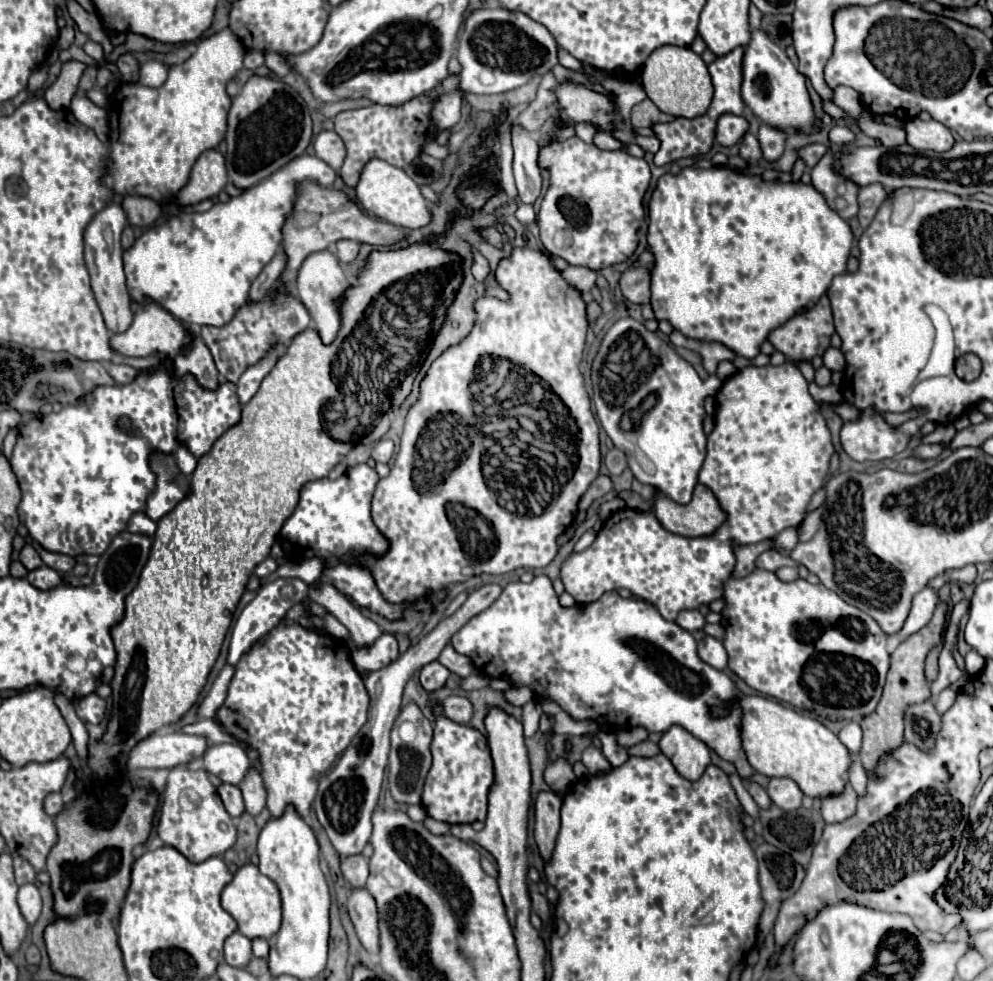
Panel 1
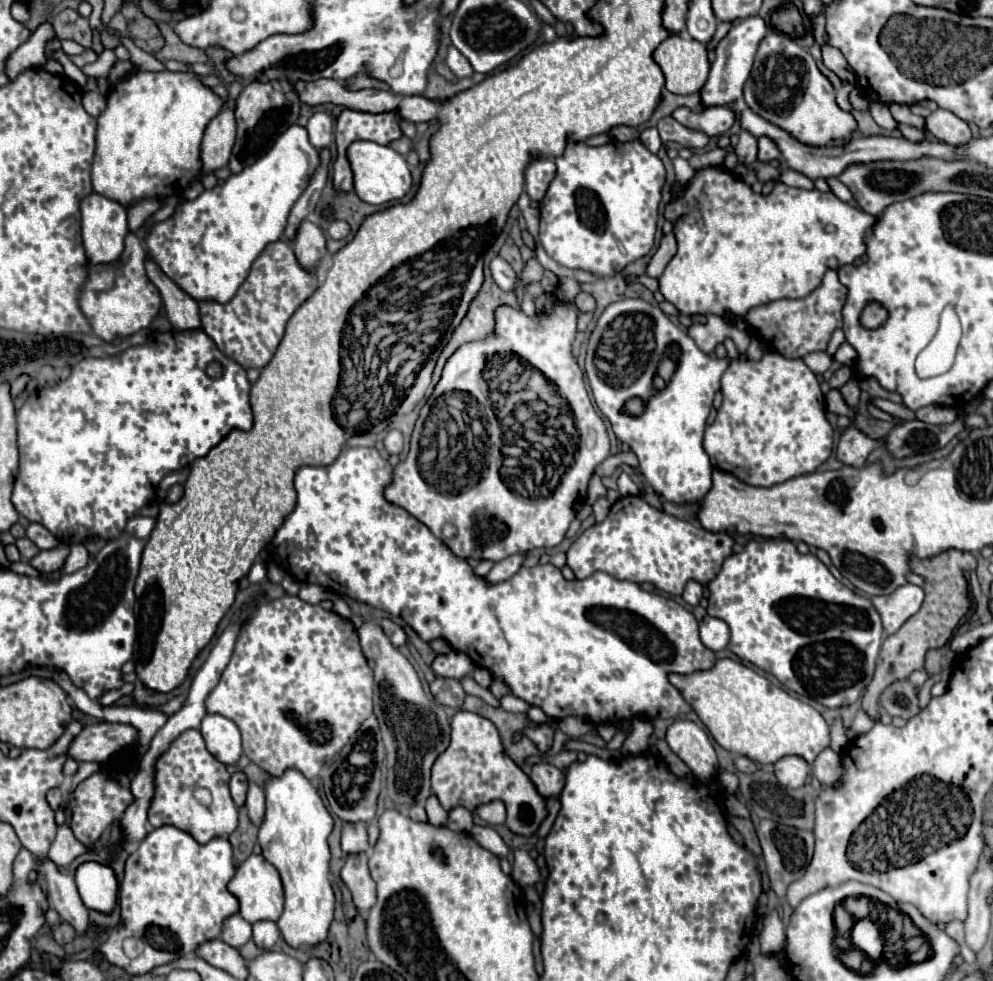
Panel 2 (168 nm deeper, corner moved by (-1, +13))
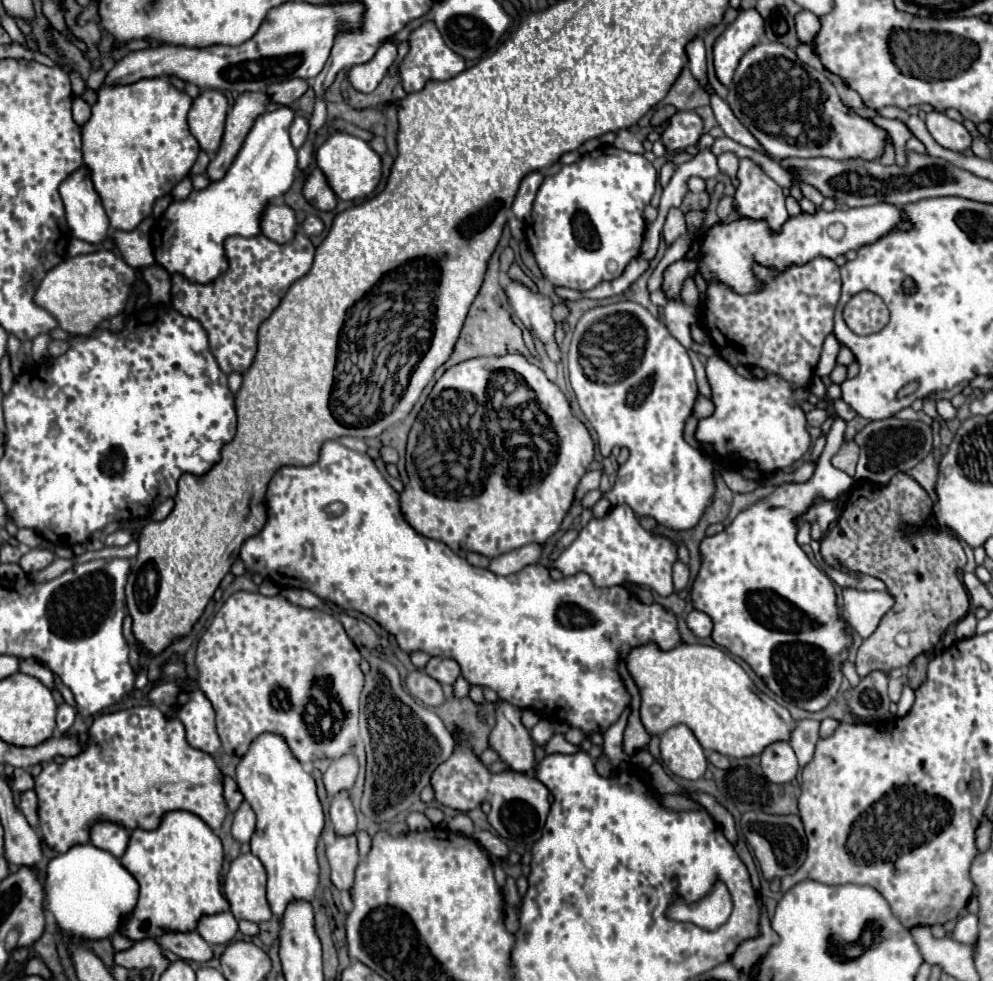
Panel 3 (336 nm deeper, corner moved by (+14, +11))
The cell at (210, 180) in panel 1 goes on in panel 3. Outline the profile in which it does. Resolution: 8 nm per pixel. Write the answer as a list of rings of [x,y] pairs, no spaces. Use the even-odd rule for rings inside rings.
[[[202,90],[200,96],[194,98],[188,112],[188,126],[202,150],[214,152],[220,146],[226,114],[228,98],[220,90]]]

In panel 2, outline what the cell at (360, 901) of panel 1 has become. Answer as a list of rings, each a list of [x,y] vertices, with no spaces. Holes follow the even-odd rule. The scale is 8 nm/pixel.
[[[367,854],[347,856],[347,862],[341,870],[341,880],[351,890],[357,910],[361,914],[367,914],[375,904],[375,882],[369,876]]]

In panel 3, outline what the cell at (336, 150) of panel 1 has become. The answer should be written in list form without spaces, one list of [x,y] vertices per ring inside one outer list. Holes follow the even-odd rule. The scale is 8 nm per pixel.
[[[296,116],[292,126],[290,126],[290,138],[292,138],[292,146],[294,148],[300,148],[306,138],[308,138],[308,132],[310,132],[310,124],[304,116]]]

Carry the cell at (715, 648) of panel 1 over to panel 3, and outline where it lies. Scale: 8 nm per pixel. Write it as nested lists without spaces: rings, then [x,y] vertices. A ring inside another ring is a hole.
[[[692,610],[688,616],[686,616],[686,622],[690,626],[690,630],[700,636],[700,638],[708,638],[710,632],[712,632],[712,618],[700,610]]]

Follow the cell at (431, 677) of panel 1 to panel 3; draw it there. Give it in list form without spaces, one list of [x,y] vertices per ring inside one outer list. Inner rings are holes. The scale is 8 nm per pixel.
[[[430,658],[424,670],[440,684],[454,684],[454,680],[460,676],[460,666],[450,658]]]

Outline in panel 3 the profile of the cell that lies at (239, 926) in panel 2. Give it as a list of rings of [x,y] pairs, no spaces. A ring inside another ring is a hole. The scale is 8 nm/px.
[[[230,912],[202,916],[196,924],[196,932],[208,944],[228,944],[238,932],[238,922]]]

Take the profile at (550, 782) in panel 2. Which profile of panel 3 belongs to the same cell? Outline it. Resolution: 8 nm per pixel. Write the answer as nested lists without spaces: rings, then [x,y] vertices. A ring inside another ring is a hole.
[[[506,700],[496,702],[496,726],[488,736],[488,748],[494,748],[516,772],[530,772],[536,766],[534,742],[528,728],[520,722],[522,710]]]

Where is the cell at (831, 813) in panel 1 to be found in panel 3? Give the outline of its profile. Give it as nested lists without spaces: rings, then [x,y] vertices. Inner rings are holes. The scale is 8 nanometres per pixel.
[[[798,720],[796,722],[796,728],[792,730],[792,736],[790,736],[790,746],[794,748],[800,766],[806,766],[812,760],[816,742],[820,738],[818,730],[820,730],[820,722],[816,722],[816,720]]]

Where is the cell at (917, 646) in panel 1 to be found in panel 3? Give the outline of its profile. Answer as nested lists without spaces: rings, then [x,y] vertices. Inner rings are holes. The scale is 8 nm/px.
[[[898,472],[884,486],[856,480],[848,490],[840,518],[820,544],[820,554],[828,566],[876,576],[894,596],[894,606],[884,614],[874,634],[858,648],[856,670],[860,678],[874,670],[890,672],[892,668],[904,668],[918,654],[932,652],[946,628],[962,620],[970,610],[968,592],[956,574],[958,554],[964,554],[962,544],[948,528],[926,526],[932,508],[934,502],[928,492],[906,472]],[[902,632],[908,634],[906,646],[896,642]]]

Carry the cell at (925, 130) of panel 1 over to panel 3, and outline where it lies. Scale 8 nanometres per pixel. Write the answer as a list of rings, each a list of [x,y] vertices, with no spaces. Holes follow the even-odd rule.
[[[930,112],[926,116],[926,126],[932,134],[932,138],[954,152],[964,152],[972,146],[972,134],[964,128],[964,124],[948,118],[942,112]]]

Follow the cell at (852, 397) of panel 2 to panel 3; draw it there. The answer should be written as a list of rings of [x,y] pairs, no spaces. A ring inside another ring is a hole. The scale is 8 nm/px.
[[[836,418],[826,436],[822,456],[816,462],[814,476],[808,482],[778,486],[770,496],[742,510],[720,534],[702,540],[702,564],[690,592],[694,608],[706,612],[714,622],[712,640],[718,646],[726,648],[730,654],[742,658],[778,698],[784,698],[786,702],[792,702],[808,712],[818,712],[826,708],[828,702],[838,694],[842,682],[842,664],[848,658],[852,638],[846,632],[846,622],[838,618],[832,580],[816,564],[812,564],[812,560],[796,542],[796,520],[804,512],[808,512],[808,508],[818,498],[824,498],[828,502],[836,500],[840,494],[846,494],[848,488],[854,484],[854,478],[836,470],[830,464],[830,458],[844,442],[844,428],[846,422],[842,418]]]

